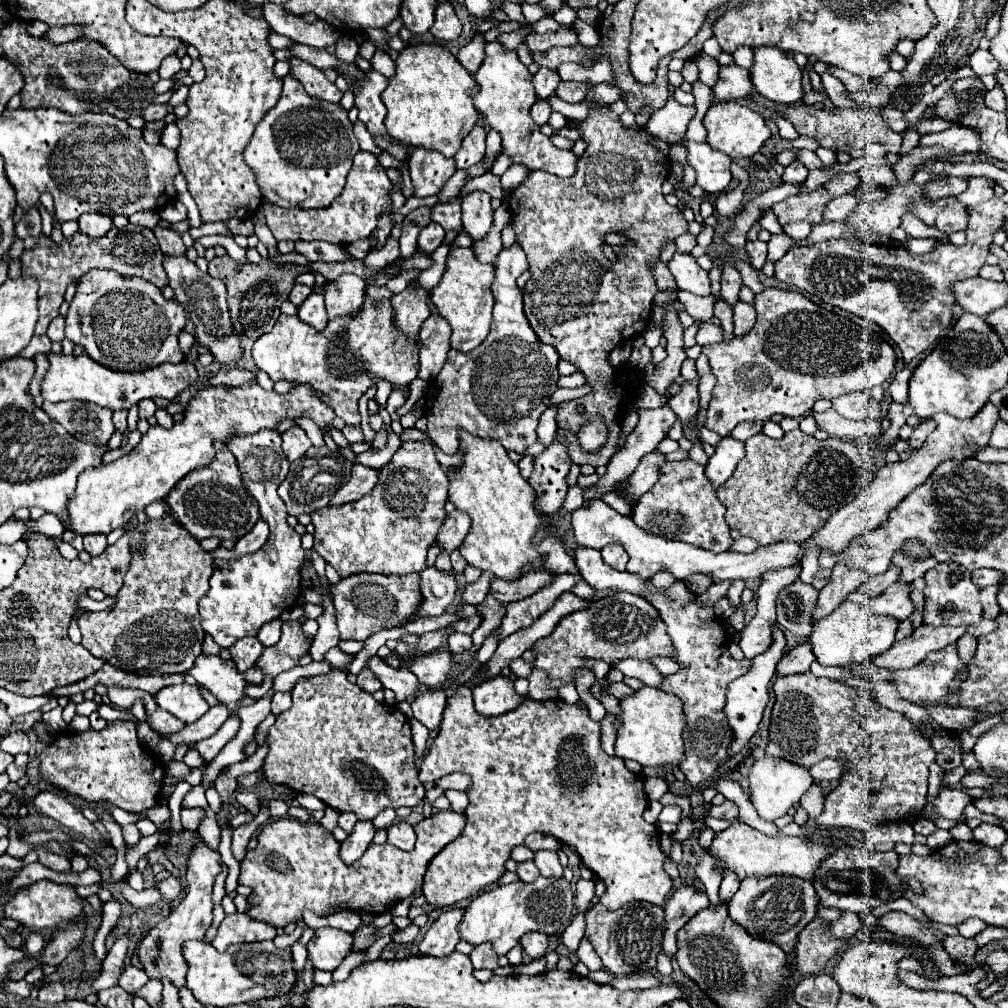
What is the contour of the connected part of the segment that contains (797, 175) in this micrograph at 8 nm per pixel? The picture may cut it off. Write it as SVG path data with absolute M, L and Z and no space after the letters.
M795 160L785 168L783 180L789 184L803 184L807 180L807 168L799 160Z

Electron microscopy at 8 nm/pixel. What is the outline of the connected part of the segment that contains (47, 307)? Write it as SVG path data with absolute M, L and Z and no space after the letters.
M127 224L125 228L111 228L101 238L85 236L83 232L75 232L71 240L63 240L61 244L55 244L49 236L41 234L37 238L37 244L31 250L25 250L21 256L21 268L23 276L35 276L39 280L39 320L35 334L45 334L49 322L59 316L59 306L63 302L63 294L69 282L77 282L83 274L87 274L93 268L101 270L115 270L125 278L139 276L143 280L149 280L157 288L167 286L167 276L161 266L163 252L157 244L157 238L151 228Z

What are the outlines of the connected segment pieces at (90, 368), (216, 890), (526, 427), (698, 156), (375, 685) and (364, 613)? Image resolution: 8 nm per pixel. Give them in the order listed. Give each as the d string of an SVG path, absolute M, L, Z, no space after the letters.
M47 354L49 368L45 372L45 378L41 380L41 396L49 402L61 402L61 400L85 400L95 402L99 406L111 408L111 410L129 410L133 404L137 404L143 398L167 398L173 400L179 396L187 386L191 386L197 380L197 370L187 360L179 364L159 364L157 368L145 370L145 372L115 372L111 368L105 368L97 364L95 360L89 360L89 356L65 356L65 354Z
M221 862L221 867L222 867L222 870L217 875L214 882L214 887L213 887L212 899L213 899L214 905L219 903L223 899L223 897L226 895L225 880L228 874L228 868L223 862Z
M513 244L507 250L501 250L497 256L495 264L495 278L491 284L491 292L495 296L495 308L493 308L493 320L491 320L491 332L489 336L471 352L459 352L451 350L445 366L437 374L437 378L429 384L429 390L425 394L423 402L423 414L427 416L427 432L429 438L445 452L445 454L455 454L459 440L457 440L457 430L465 428L473 432L475 436L481 438L495 438L503 444L505 450L515 450L523 454L523 450L531 444L537 442L537 422L539 416L545 412L547 402L551 394L557 388L557 362L559 356L549 344L541 344L535 336L535 332L529 328L527 318L523 314L523 296L521 288L517 286L517 278L527 270L527 260L525 252Z
M685 140L685 150L687 150L687 162L693 166L697 174L697 184L711 194L717 194L727 188L731 182L731 158L725 156L723 152L715 152L709 148L705 142L693 142Z
M369 668L361 670L361 674L357 676L357 686L363 688L365 692L369 692L369 694L373 694L373 692L377 692L377 690L383 688L383 684L377 680L377 676Z
M351 574L347 578L341 578L337 584L329 584L329 588L337 610L341 640L367 640L371 634L383 628L393 628L401 620L411 618L421 604L419 574Z

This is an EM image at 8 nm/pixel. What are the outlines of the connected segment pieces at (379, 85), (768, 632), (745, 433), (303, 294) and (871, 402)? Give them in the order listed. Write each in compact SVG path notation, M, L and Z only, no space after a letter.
M371 70L367 74L365 84L361 84L361 88L357 88L357 92L355 92L355 106L359 108L359 120L365 122L371 136L383 136L387 140L397 142L395 138L391 138L387 134L385 124L383 124L387 110L381 102L381 92L385 90L385 84L387 84L387 78L381 76L379 72Z
M785 568L777 572L767 572L767 576L761 580L761 586L757 591L757 614L751 620L749 626L741 632L739 648L745 652L745 658L753 660L755 656L763 654L769 644L773 642L773 626L777 624L776 599L779 590L787 586L789 582L797 580L801 574L801 568Z
M741 422L737 428L734 428L733 432L731 432L731 436L737 440L747 440L747 438L751 438L751 436L755 436L755 434L759 434L761 430L763 430L763 424L765 422Z
M295 284L293 290L291 290L291 294L289 294L289 300L291 300L295 306L299 306L311 292L313 292L313 288L303 286L303 284Z
M847 392L843 396L837 396L833 398L833 408L845 418L853 418L853 420L855 418L879 420L881 416L881 404L867 392Z

